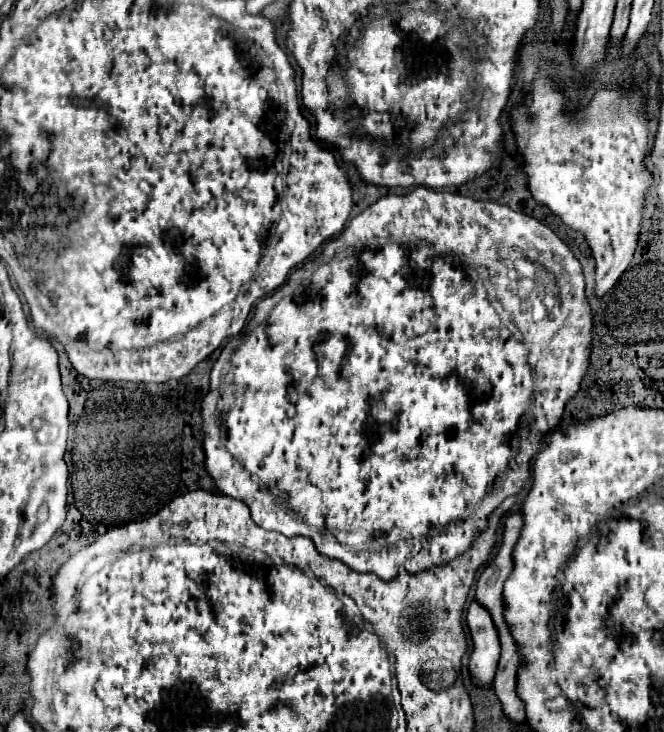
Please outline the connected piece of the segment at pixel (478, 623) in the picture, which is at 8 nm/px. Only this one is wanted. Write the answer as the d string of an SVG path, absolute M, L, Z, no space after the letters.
M478 602L470 604L466 624L470 628L472 640L472 652L468 660L472 684L478 688L488 688L492 686L492 678L496 674L496 664L500 658L500 642L496 626L492 624L490 614Z

